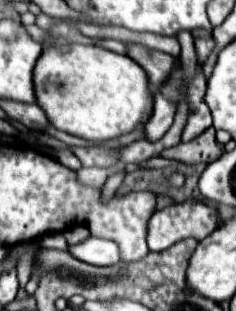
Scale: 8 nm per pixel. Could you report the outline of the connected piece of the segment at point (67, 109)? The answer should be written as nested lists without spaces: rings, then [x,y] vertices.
[[[61,45],[41,53],[35,73],[35,97],[53,127],[87,141],[107,141],[131,133],[149,121],[153,89],[145,69],[127,55],[97,45]]]

